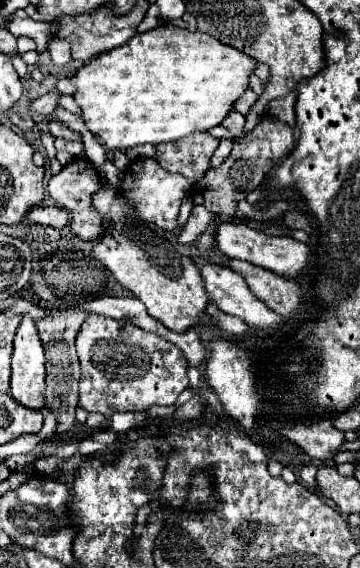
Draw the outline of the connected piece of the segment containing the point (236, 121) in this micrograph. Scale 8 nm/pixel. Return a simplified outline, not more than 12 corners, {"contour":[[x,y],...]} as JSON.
{"contour":[[238,112],[222,122],[232,136],[238,136],[244,128],[244,116]]}

